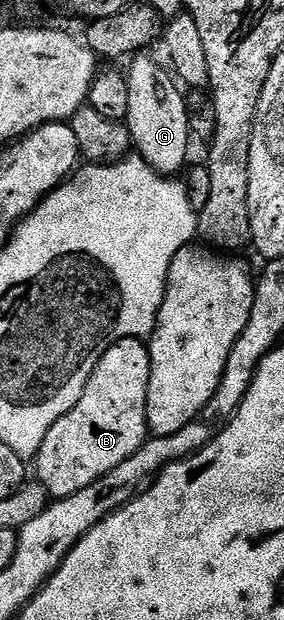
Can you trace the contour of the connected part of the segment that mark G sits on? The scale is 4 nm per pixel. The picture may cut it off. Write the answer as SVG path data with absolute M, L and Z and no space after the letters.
M151 56L135 57L130 64L130 70L126 74L128 116L125 124L130 130L133 149L137 157L145 160L158 174L181 175L187 169L186 157L190 154L190 142L192 143L186 94L180 89L175 75L169 69L156 64Z

